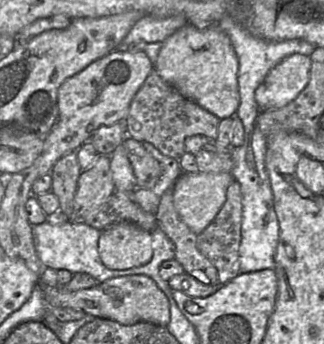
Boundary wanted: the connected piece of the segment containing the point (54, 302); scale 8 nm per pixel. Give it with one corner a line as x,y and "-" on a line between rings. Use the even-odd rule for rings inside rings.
130,275
112,278
93,288
76,292
63,290
62,286
38,286
49,308
71,308
91,315
96,319
106,319
122,325
149,322
167,327
170,322
170,304
164,292
146,275

